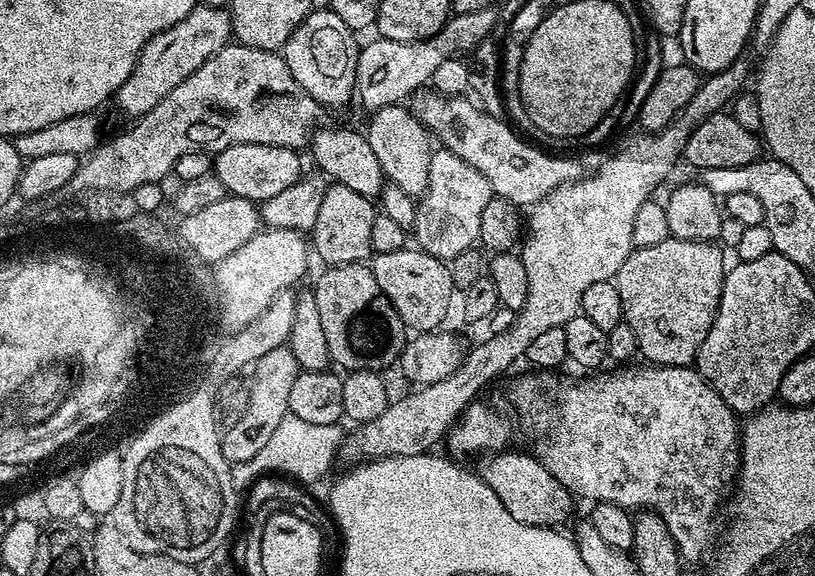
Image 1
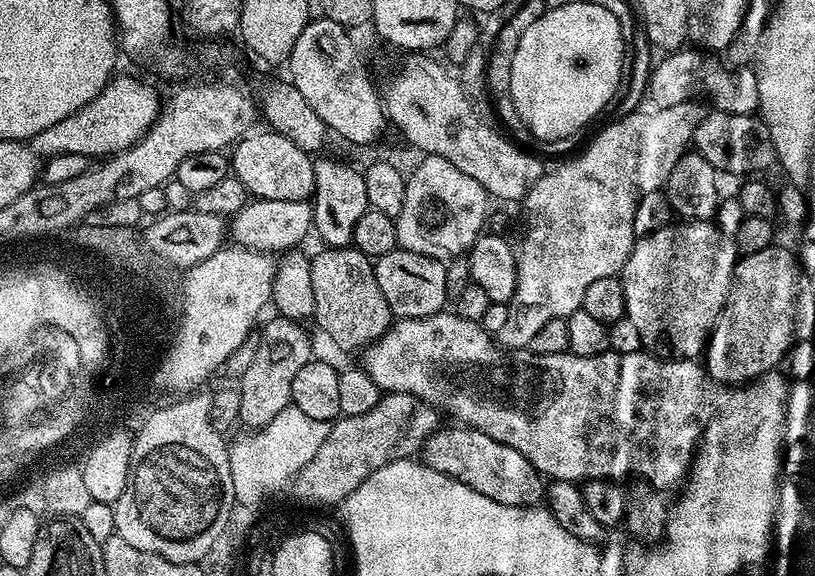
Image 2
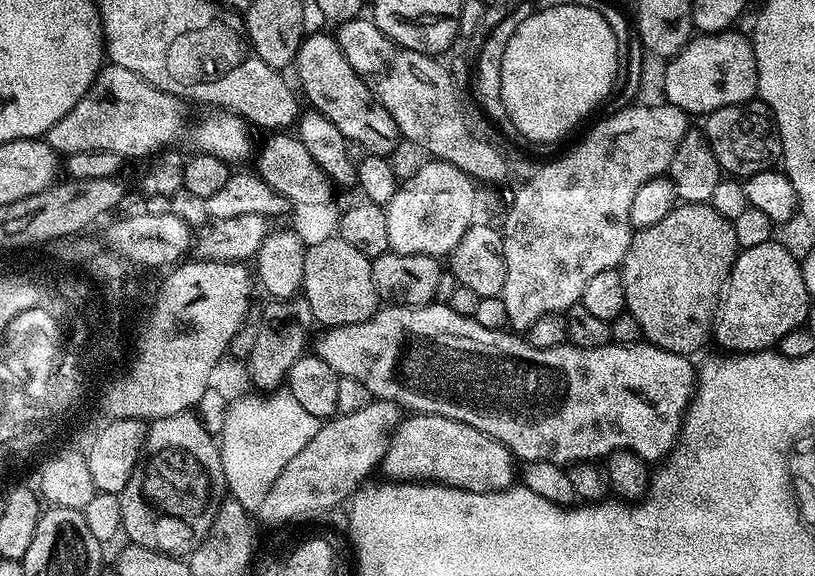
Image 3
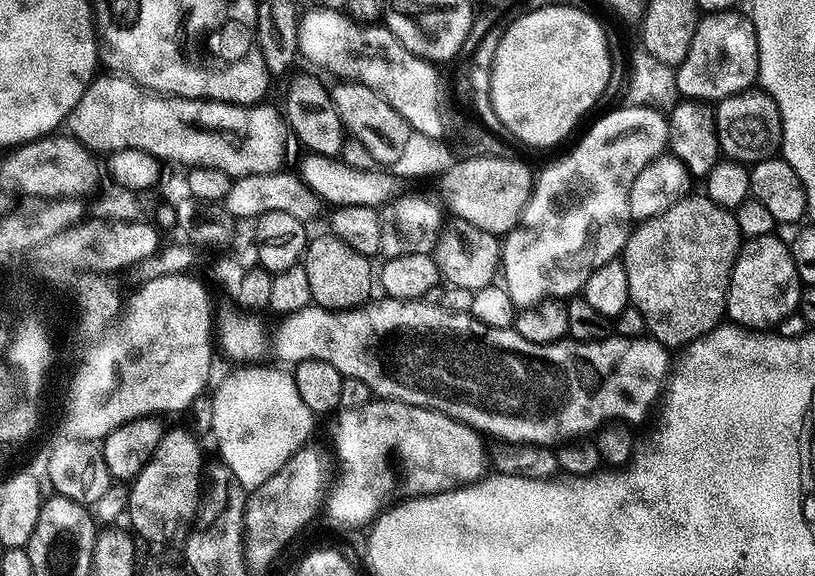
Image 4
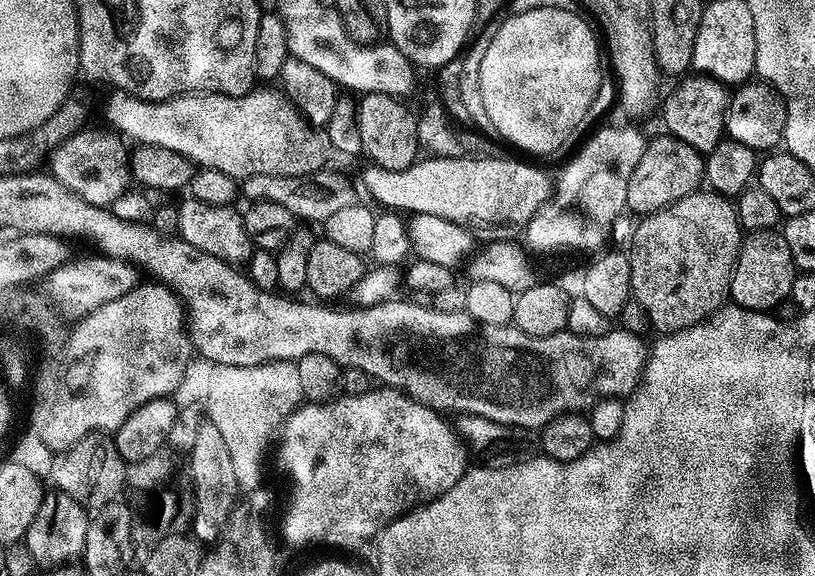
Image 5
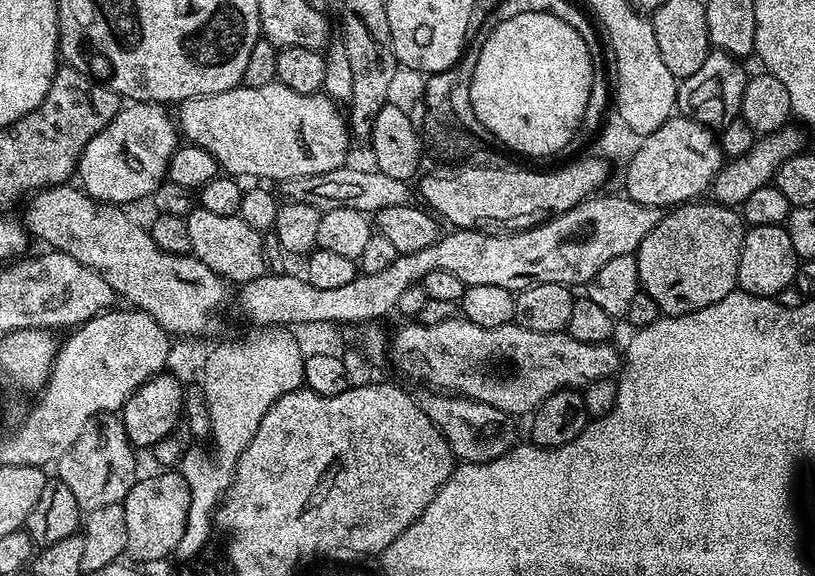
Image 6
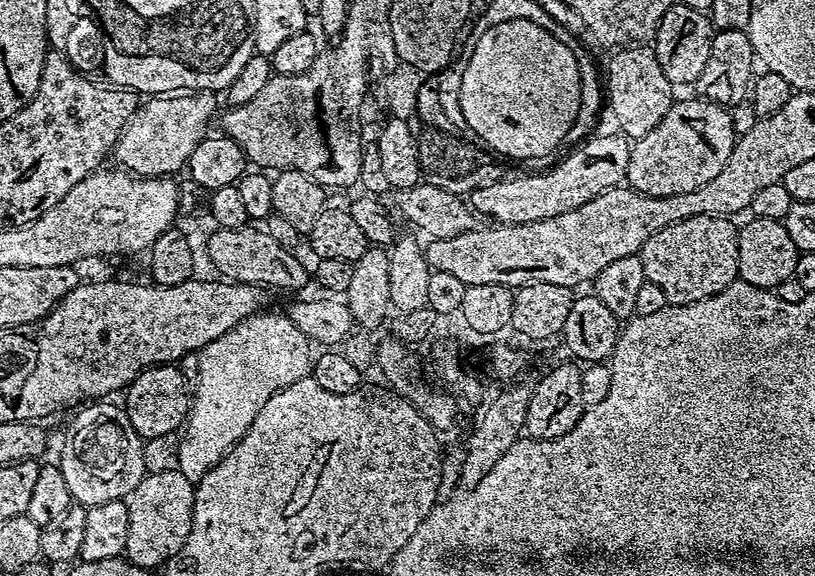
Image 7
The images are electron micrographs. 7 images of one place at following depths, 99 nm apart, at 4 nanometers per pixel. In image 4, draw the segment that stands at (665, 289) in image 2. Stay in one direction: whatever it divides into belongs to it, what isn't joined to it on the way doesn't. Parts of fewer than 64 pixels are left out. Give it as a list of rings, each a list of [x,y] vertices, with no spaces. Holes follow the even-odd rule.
[[[689,194],[674,202],[674,206],[662,210],[662,214],[639,221],[629,231],[622,259],[626,266],[626,279],[630,282],[630,304],[642,310],[642,318],[646,318],[648,327],[647,335],[651,339],[669,350],[676,350],[720,327],[728,307],[726,285],[732,277],[732,267],[740,253],[741,243],[735,211],[715,204],[705,194]]]

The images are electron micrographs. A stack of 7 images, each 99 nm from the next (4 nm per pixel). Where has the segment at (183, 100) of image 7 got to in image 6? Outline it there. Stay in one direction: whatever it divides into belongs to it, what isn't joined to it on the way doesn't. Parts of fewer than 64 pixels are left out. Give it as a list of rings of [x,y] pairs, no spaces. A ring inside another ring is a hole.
[[[147,100],[128,102],[120,112],[107,124],[86,146],[80,155],[78,165],[79,187],[87,192],[93,200],[108,206],[128,206],[143,196],[148,196],[168,175],[168,163],[178,147],[178,124],[167,107],[162,104],[150,104]]]

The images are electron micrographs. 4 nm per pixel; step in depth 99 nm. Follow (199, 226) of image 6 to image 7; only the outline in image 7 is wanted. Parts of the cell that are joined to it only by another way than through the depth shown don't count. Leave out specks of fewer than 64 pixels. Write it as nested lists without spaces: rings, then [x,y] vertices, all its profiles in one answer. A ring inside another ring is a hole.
[[[253,226],[215,229],[207,243],[211,263],[219,277],[237,284],[262,285],[269,290],[296,290],[306,282],[306,270],[293,251],[282,248]]]

